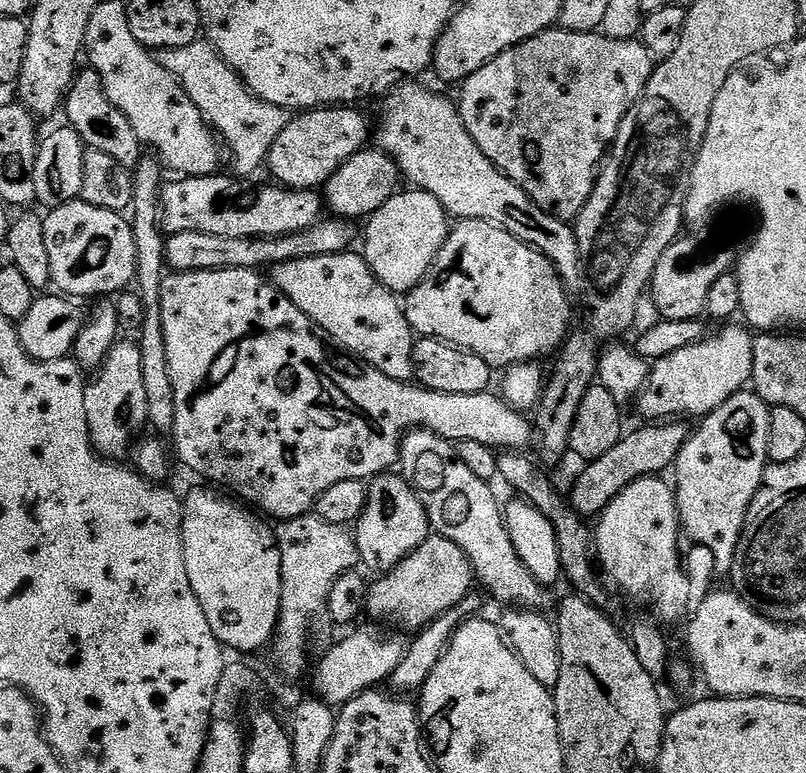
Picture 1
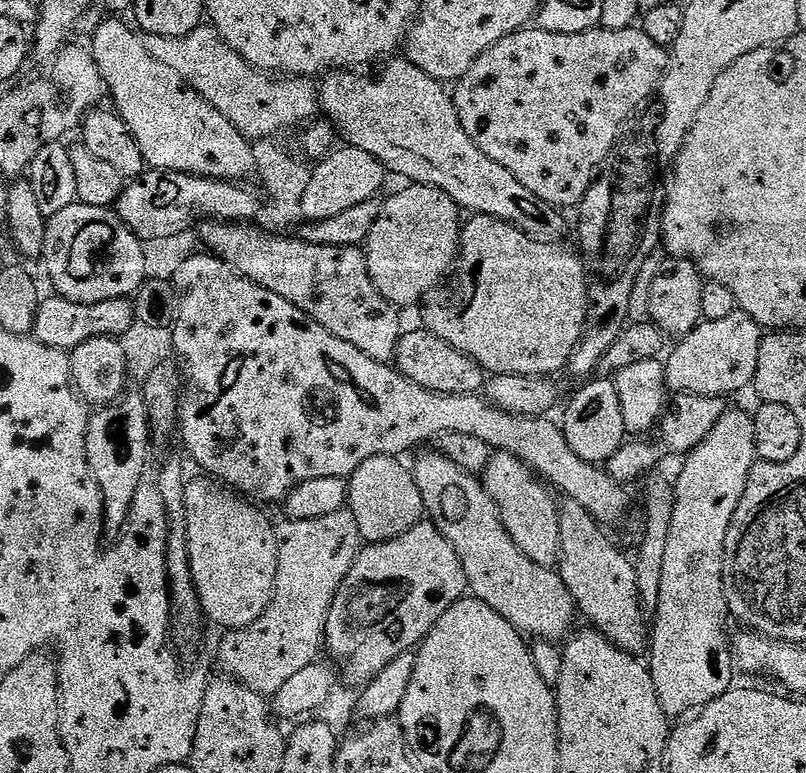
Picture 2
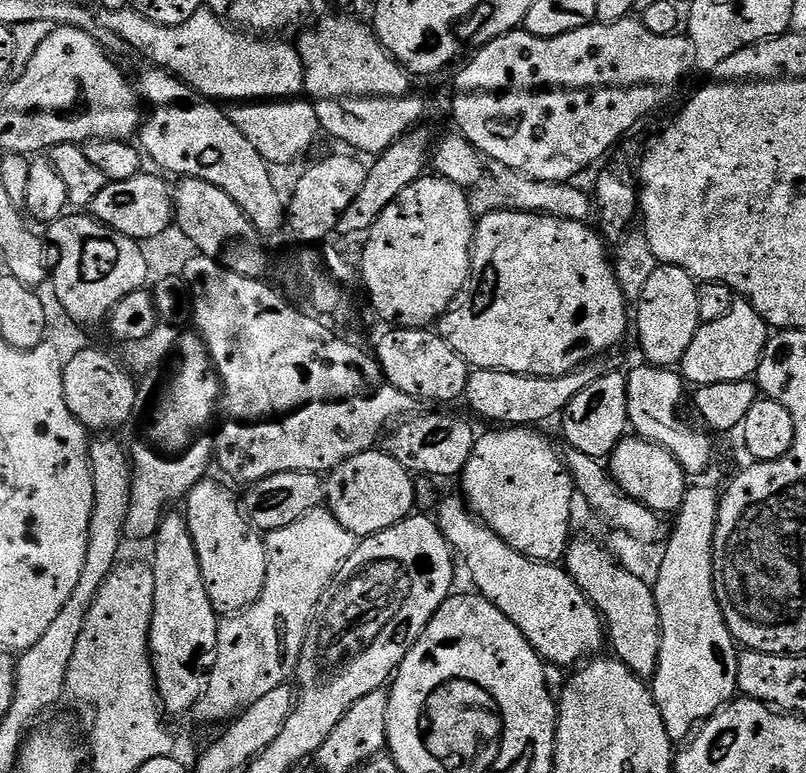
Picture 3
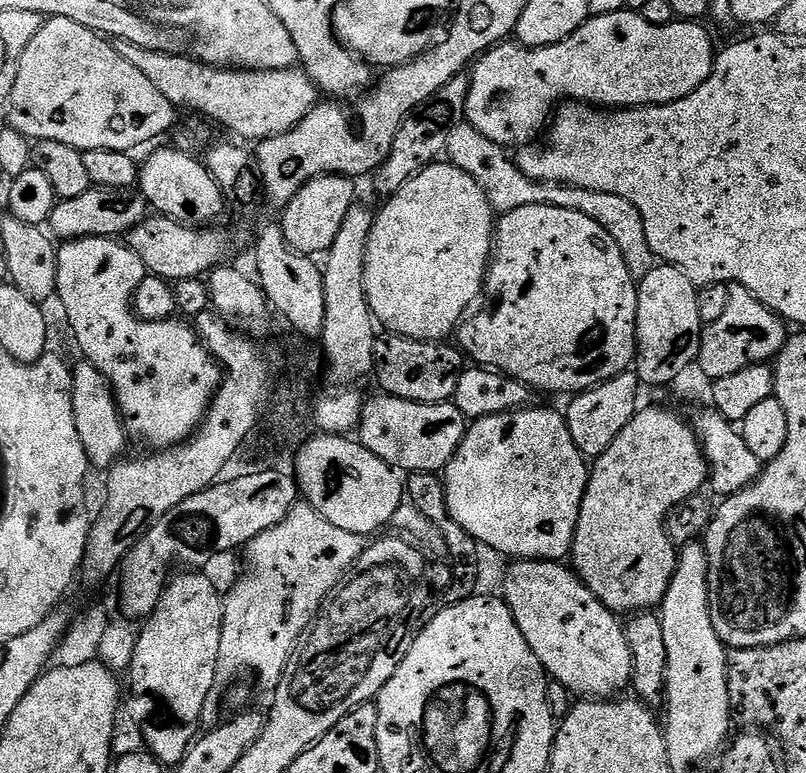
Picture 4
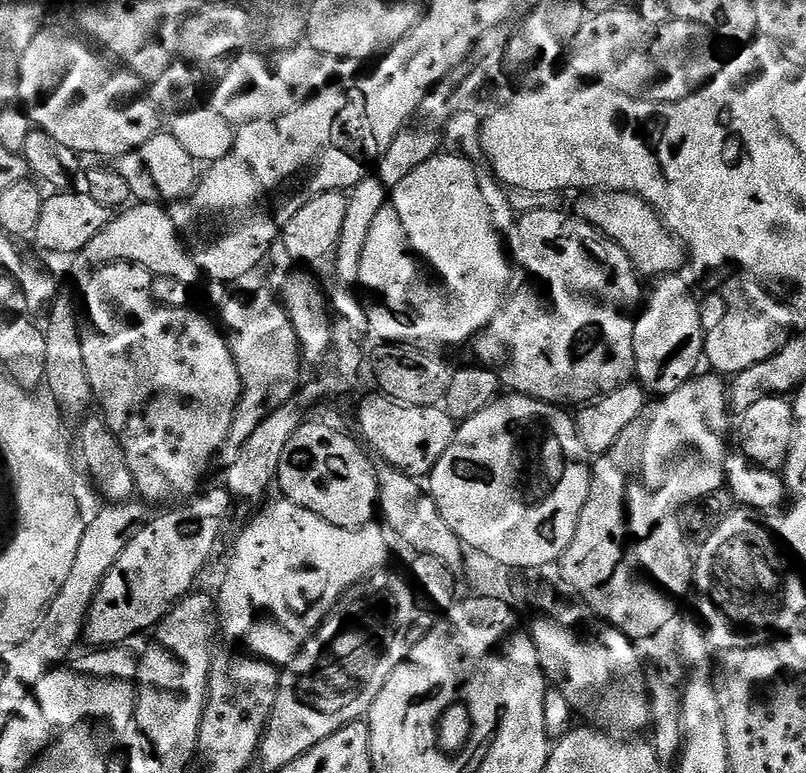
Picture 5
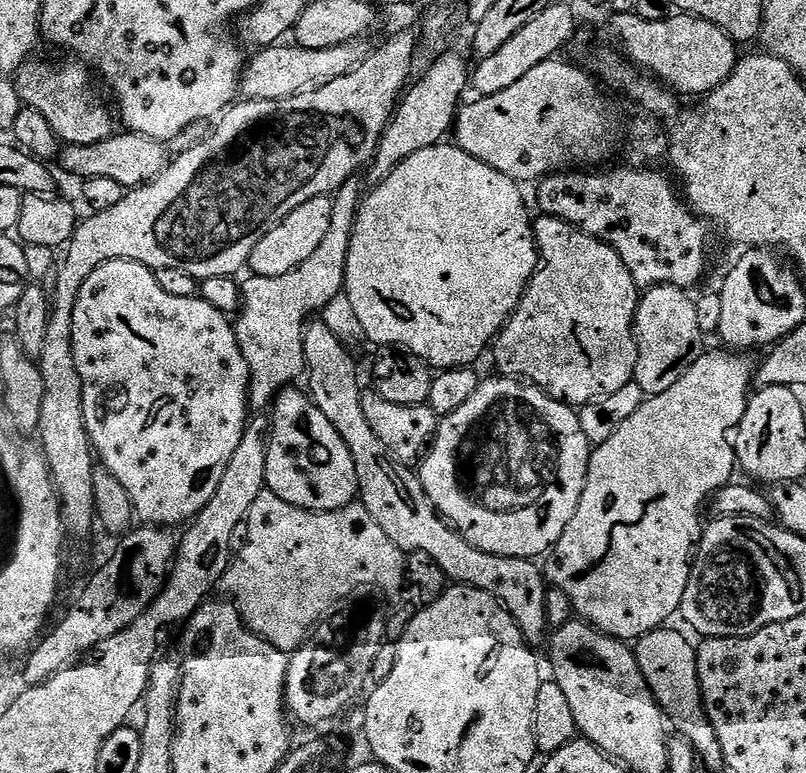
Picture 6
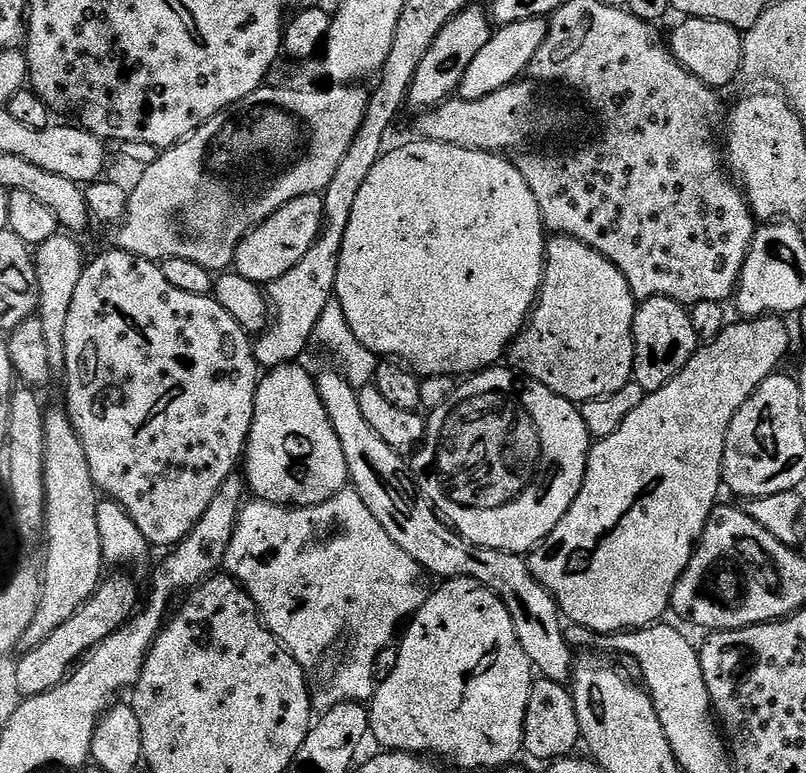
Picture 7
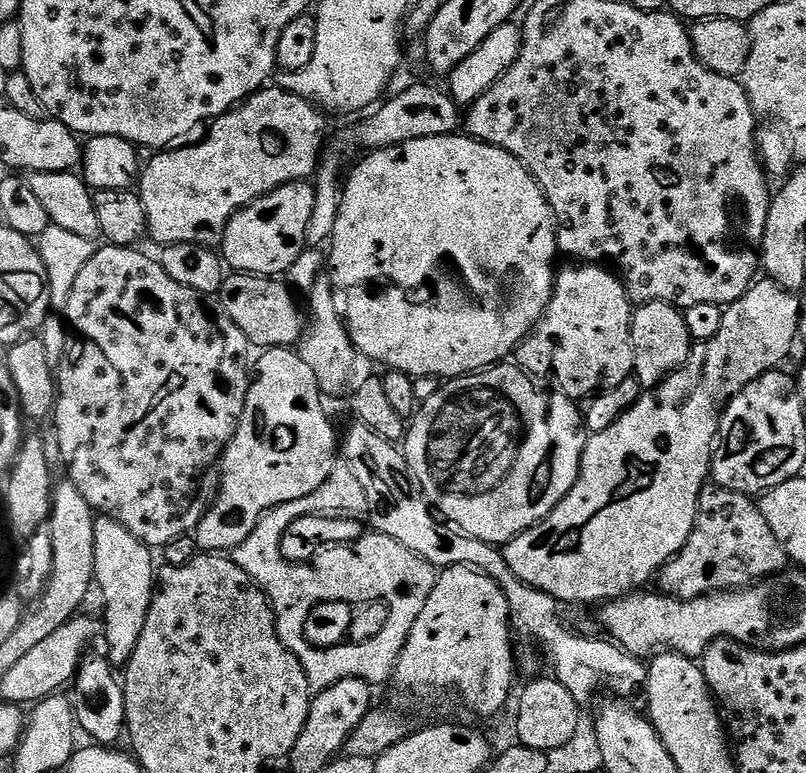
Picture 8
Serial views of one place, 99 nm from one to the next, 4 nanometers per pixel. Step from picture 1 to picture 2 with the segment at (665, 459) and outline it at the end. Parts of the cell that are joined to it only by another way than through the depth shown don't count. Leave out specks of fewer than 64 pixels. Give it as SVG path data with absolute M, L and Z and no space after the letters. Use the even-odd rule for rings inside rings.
M677 393L665 407L661 420L656 428L656 438L636 438L627 441L609 458L606 471L617 484L631 486L639 476L644 476L663 456L673 452L677 458L683 458L697 448L717 425L718 418L728 411L727 401L720 396L682 395Z

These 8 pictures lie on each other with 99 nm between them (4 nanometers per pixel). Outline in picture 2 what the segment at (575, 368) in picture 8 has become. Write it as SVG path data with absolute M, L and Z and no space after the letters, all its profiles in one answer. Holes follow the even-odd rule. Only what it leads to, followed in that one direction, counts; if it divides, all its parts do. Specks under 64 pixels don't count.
M473 215L472 220L463 225L460 233L460 251L458 263L454 268L454 275L451 277L452 289L445 294L441 300L433 299L433 304L425 303L423 331L442 338L442 342L450 342L454 350L474 358L478 366L482 366L485 373L492 376L538 376L541 378L555 377L555 372L563 373L568 367L568 360L572 357L572 351L578 346L578 342L584 336L584 323L588 320L588 273L584 271L584 261L575 251L572 252L560 242L549 242L547 240L536 240L527 236L522 230L510 226L501 220L495 220L493 216Z

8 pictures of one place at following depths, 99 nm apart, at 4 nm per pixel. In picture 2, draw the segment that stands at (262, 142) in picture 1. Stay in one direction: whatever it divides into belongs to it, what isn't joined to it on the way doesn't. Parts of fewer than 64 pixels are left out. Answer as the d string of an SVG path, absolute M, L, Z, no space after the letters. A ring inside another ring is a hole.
M201 26L178 38L145 35L143 42L146 50L150 50L150 58L158 58L162 66L170 66L174 74L181 76L202 99L210 102L210 106L222 113L250 142L275 137L275 132L280 132L283 128L292 128L295 124L307 125L317 119L320 112L318 88L311 79L269 78L254 66L250 66L211 26Z

